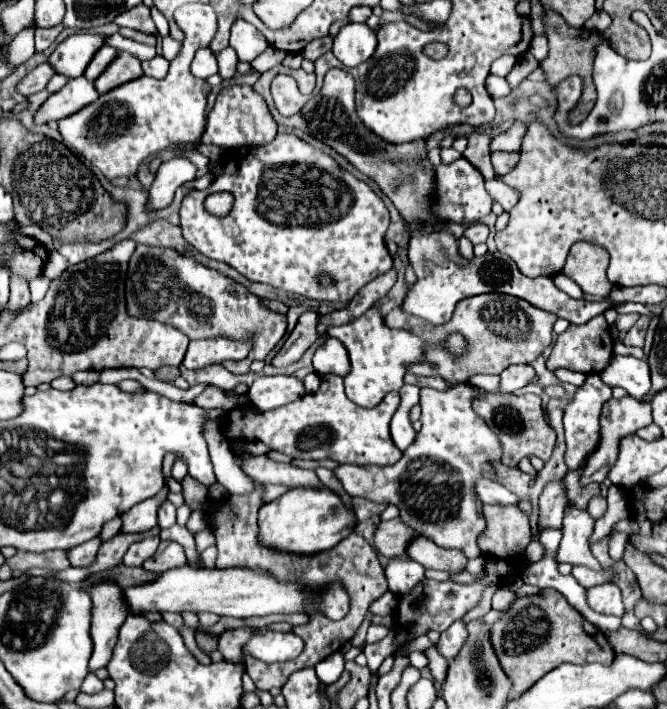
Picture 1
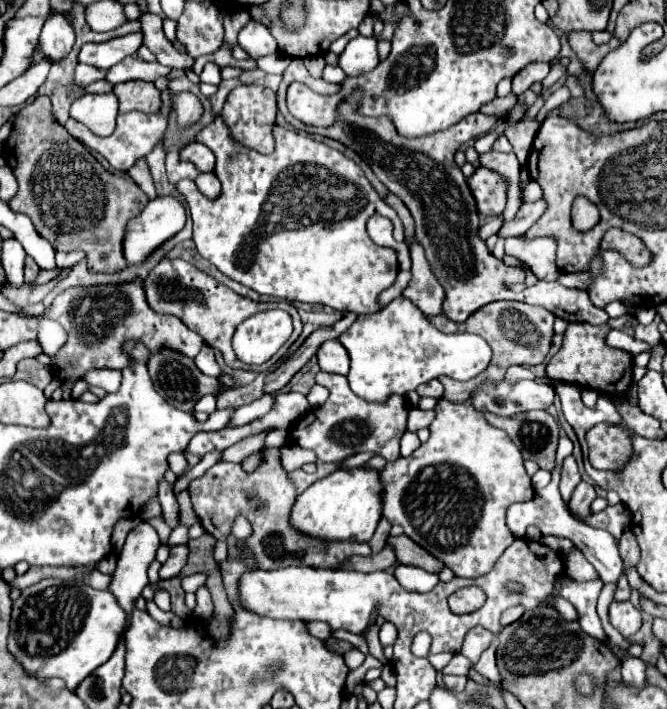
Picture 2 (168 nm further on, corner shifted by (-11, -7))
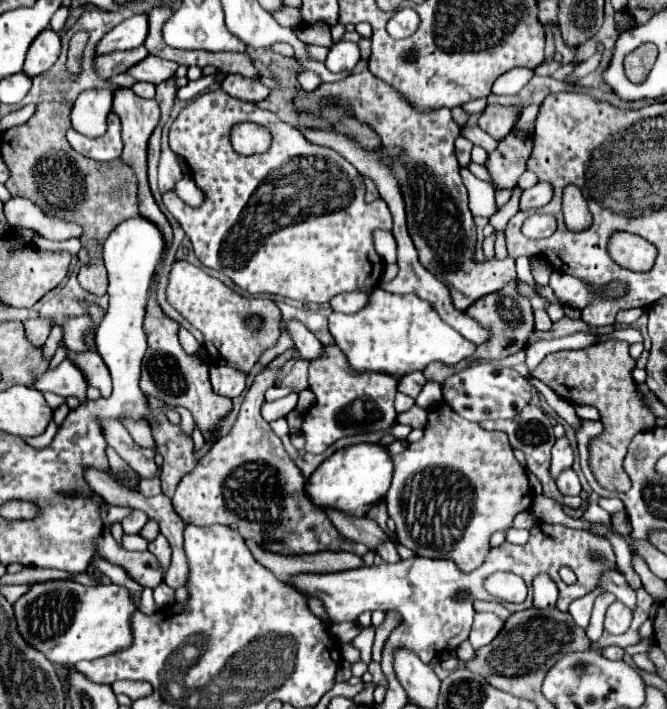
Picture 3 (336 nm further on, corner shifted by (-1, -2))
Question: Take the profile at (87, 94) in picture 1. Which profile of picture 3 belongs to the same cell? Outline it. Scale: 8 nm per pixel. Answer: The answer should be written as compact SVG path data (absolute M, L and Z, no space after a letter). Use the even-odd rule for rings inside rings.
M92 88L74 100L72 128L84 136L98 138L106 132L106 116L112 110L112 90Z

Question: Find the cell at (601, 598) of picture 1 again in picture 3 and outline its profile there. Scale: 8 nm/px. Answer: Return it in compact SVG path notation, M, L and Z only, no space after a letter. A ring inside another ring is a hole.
M614 602L606 610L606 620L604 620L604 630L610 634L624 634L632 622L632 612L622 606L622 602Z

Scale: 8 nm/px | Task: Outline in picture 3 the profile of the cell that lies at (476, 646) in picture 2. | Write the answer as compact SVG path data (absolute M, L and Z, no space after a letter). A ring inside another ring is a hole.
M478 612L474 616L474 624L472 624L472 632L470 632L472 646L478 650L478 648L490 644L498 636L502 626L504 626L504 620L500 620L496 614Z

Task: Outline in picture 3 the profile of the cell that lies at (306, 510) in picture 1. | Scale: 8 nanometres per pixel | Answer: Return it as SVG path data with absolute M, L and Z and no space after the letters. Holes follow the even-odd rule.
M354 444L334 452L308 478L308 492L318 508L338 508L352 516L364 516L378 500L386 496L392 478L392 462L382 444Z

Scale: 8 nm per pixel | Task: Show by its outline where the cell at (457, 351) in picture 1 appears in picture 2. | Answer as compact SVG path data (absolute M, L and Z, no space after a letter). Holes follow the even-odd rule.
M396 297L376 315L358 315L352 327L344 331L344 347L352 361L350 389L370 403L386 403L390 395L406 395L440 375L468 381L482 373L492 357L488 343L480 335L440 333L406 297Z

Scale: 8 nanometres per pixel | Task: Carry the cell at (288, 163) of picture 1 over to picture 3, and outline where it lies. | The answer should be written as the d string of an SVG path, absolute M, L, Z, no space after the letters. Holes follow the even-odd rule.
M222 88L198 96L178 114L170 126L170 148L186 160L196 186L204 194L204 202L202 206L192 208L174 192L166 192L164 206L190 236L194 252L204 266L226 274L248 294L278 294L298 302L330 302L332 296L342 292L372 292L376 288L382 272L382 258L374 250L372 232L392 226L392 216L382 200L366 204L364 178L336 150L308 142L294 126L282 122L276 114L262 110L252 102L236 100ZM246 120L270 128L272 146L266 154L240 156L232 150L230 128L236 122ZM264 226L282 228L270 232L264 240Z

